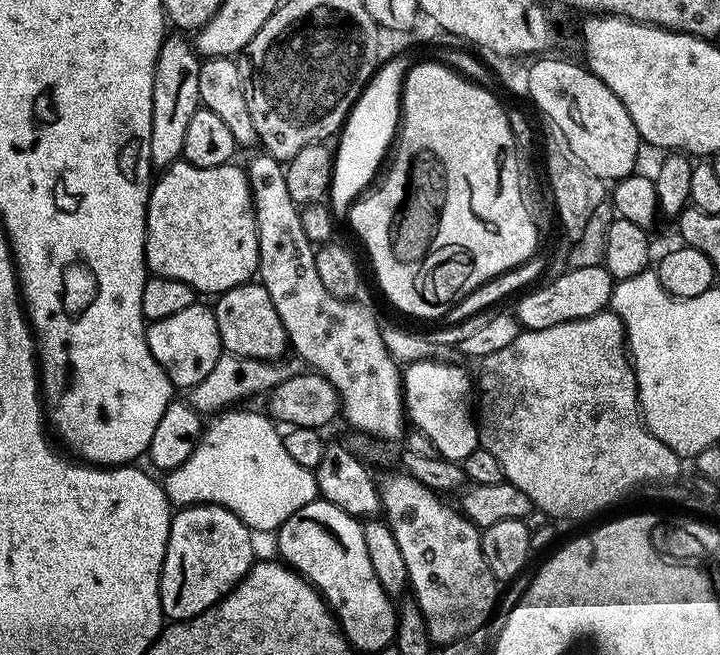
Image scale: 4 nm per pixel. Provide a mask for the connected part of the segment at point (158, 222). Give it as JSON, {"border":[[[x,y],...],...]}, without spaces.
{"border":[[[187,162],[169,164],[155,177],[148,194],[148,229],[144,235],[144,263],[147,271],[153,276],[165,276],[171,280],[186,282],[198,294],[213,292],[219,294],[230,290],[239,284],[247,284],[257,275],[260,259],[258,258],[258,230],[256,229],[256,212],[252,208],[252,188],[248,185],[248,174],[243,167],[235,168],[235,163],[229,162],[222,166],[194,166]]]}

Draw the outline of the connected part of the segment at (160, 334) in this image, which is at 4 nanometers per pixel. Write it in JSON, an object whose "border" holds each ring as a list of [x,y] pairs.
{"border":[[[203,302],[186,306],[186,310],[170,314],[168,318],[151,321],[146,331],[150,354],[177,389],[191,390],[198,382],[202,382],[202,378],[210,374],[214,362],[218,362],[222,351],[215,311],[209,305],[207,308]]]}

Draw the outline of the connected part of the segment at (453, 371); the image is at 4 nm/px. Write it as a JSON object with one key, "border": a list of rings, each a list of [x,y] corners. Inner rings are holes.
{"border":[[[436,359],[415,360],[403,369],[405,411],[411,425],[413,422],[430,440],[437,455],[459,463],[480,446],[479,427],[473,411],[470,412],[470,378],[462,367]]]}

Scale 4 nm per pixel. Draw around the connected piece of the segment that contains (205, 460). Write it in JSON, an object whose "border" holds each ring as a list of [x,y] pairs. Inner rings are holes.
{"border":[[[240,409],[221,411],[211,419],[213,420],[211,423],[209,421],[205,425],[202,437],[191,456],[182,465],[165,475],[164,492],[168,496],[169,503],[175,507],[218,504],[236,514],[253,532],[270,534],[277,531],[291,514],[319,497],[315,471],[300,466],[287,453],[283,433],[267,413]]]}

